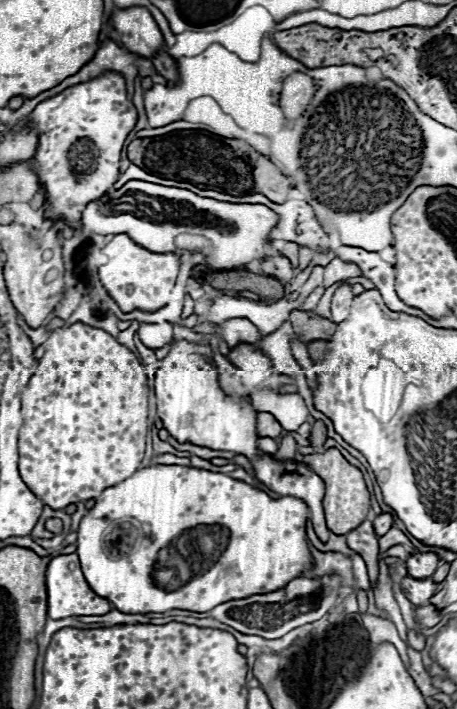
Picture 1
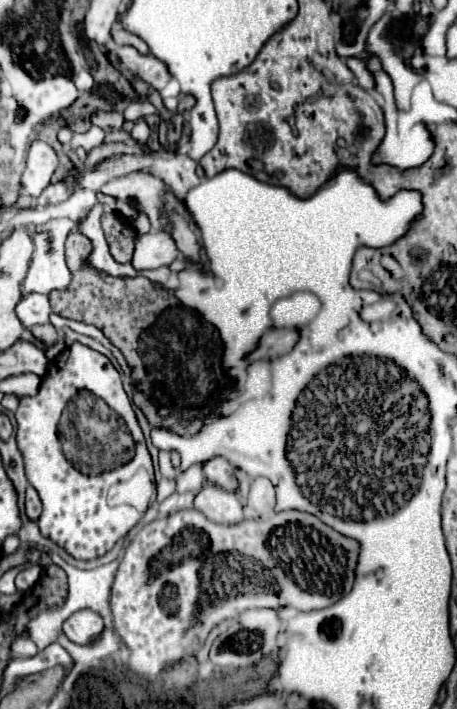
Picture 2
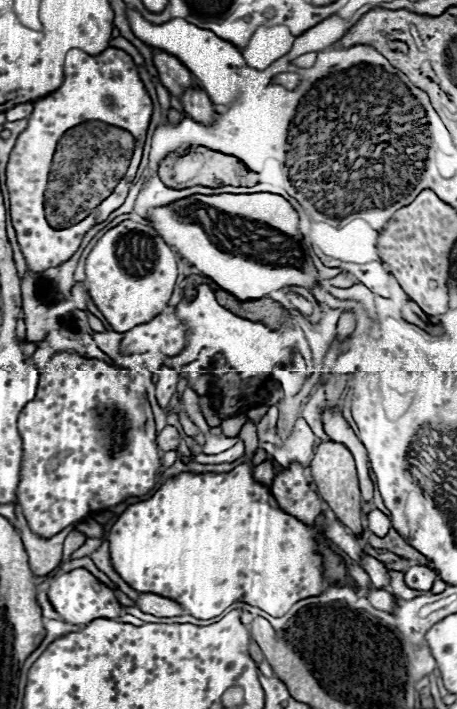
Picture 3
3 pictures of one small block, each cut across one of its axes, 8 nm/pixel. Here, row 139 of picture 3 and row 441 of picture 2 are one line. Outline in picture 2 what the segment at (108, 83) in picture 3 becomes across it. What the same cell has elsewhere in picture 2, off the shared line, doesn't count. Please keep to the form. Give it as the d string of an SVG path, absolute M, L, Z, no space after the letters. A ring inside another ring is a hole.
M72 342L48 364L38 394L20 400L20 406L16 410L16 422L18 422L16 440L24 456L26 476L28 482L36 488L44 506L42 516L38 520L42 536L50 538L54 544L64 548L76 560L92 560L104 556L142 518L140 512L120 512L120 508L110 506L128 504L144 513L157 495L152 458L142 428L136 420L134 406L122 386L120 372L112 366L112 362L104 354L90 350L80 342ZM80 390L94 390L98 398L106 398L106 402L110 402L110 406L114 406L114 410L122 414L126 426L130 426L130 434L134 434L134 442L138 442L138 454L134 456L134 462L128 462L126 466L120 466L110 474L86 478L86 474L78 474L78 470L74 470L74 466L70 466L66 458L62 458L57 426L66 402L70 402ZM138 469L138 477L132 477ZM118 478L131 479L127 481L127 486L123 484L112 486L114 482L118 482ZM106 494L109 506L106 504Z

